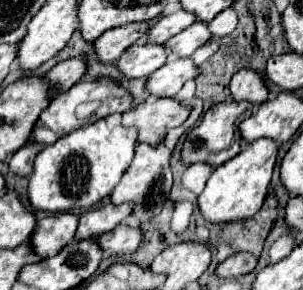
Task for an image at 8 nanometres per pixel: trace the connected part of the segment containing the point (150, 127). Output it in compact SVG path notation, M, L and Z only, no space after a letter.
M155 98L155 102L143 102L123 114L121 124L139 128L139 142L159 144L171 128L181 126L191 112L191 106L181 104L175 98Z

